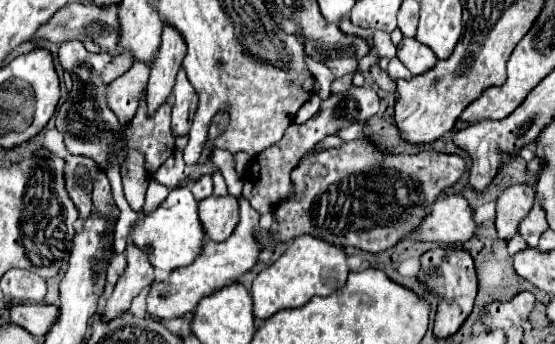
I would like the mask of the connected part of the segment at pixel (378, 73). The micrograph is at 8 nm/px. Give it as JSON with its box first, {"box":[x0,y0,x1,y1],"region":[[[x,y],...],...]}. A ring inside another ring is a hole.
{"box":[370,61,396,92],"region":[[[379,61],[370,66],[370,74],[372,74],[372,78],[374,78],[374,82],[382,88],[382,90],[386,90],[386,92],[394,92],[394,88],[396,88],[396,82],[388,82],[388,74],[382,70],[379,66]]]}

